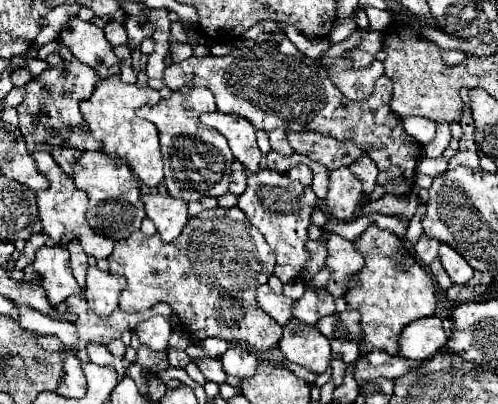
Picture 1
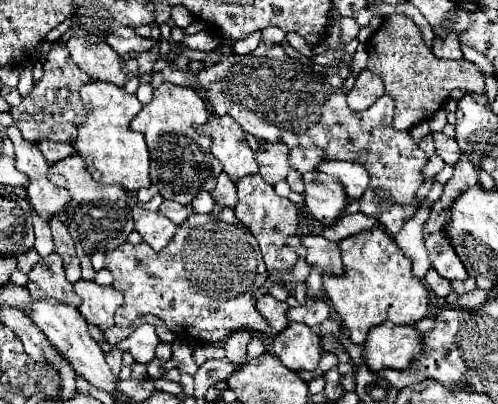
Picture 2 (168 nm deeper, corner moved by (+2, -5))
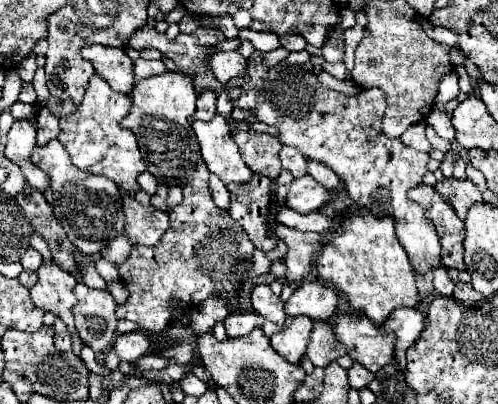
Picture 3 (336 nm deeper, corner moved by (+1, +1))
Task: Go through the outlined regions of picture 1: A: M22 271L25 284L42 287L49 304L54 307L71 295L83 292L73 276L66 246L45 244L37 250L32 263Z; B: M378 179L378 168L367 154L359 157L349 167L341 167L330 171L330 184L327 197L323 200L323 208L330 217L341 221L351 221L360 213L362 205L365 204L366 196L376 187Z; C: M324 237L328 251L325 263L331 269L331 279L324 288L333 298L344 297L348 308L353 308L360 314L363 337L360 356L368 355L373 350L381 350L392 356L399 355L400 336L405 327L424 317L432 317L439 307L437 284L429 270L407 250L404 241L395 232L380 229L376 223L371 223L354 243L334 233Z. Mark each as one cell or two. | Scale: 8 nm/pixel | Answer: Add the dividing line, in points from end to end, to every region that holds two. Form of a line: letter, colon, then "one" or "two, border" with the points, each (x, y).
A: one
B: two, border (349, 167), (362, 183), (362, 192), (365, 198)
C: two, border (354, 243), (364, 258), (364, 264), (358, 273), (357, 282), (344, 296)

